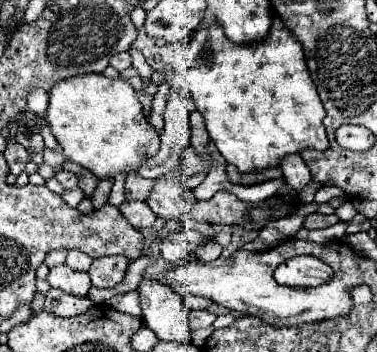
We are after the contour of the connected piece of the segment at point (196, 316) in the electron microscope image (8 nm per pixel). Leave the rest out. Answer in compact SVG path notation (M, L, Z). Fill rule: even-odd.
M189 311L189 321L191 321L193 329L209 327L215 319L217 319L217 315L211 311Z

